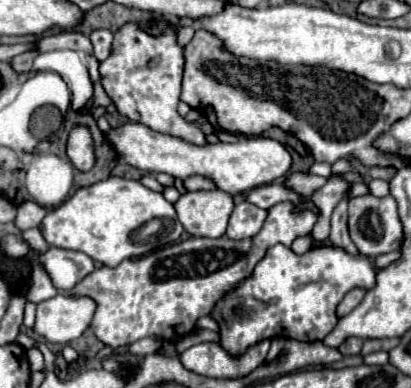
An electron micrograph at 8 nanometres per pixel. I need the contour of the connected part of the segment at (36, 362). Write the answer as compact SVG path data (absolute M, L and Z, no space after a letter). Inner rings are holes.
M30 347L26 353L28 353L30 369L32 369L32 371L42 371L42 369L44 369L44 359L42 359L40 349L38 349L38 347Z

